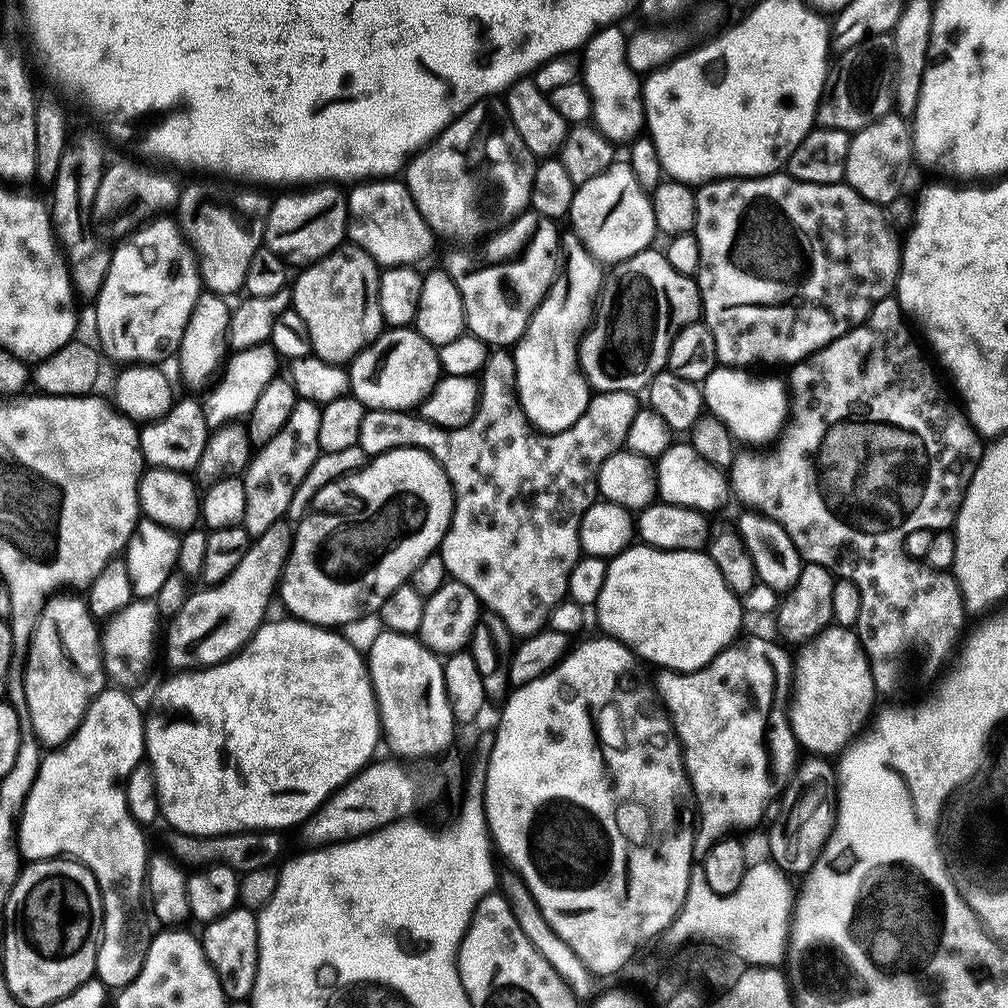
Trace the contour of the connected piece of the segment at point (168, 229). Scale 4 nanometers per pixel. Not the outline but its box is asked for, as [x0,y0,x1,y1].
[94,218,202,365]

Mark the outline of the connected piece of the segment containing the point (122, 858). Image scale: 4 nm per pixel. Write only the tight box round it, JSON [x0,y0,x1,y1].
[18,687,154,990]

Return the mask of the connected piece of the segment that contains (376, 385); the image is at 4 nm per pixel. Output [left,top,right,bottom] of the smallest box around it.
[348,326,441,412]

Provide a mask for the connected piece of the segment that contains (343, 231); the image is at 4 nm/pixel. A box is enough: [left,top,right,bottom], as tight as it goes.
[263,184,348,268]

